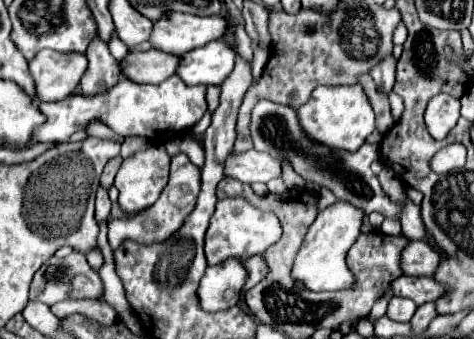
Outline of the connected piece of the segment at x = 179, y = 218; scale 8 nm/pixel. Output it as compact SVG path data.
M184 153L174 155L170 161L170 181L164 187L160 199L146 211L140 211L138 215L114 219L108 223L108 241L110 241L112 249L120 247L120 243L126 239L134 239L138 243L152 243L152 241L160 243L160 241L168 239L174 231L178 231L178 227L182 227L184 219L194 209L198 191L200 191L200 169L196 165L192 165Z

